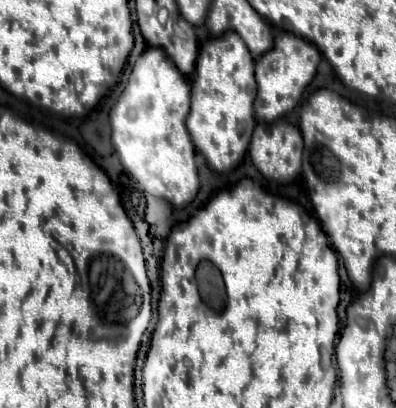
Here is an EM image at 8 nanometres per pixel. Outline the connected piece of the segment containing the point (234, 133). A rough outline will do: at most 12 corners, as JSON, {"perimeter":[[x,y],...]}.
{"perimeter":[[240,37],[208,39],[186,127],[216,173],[248,149],[254,59]]}

